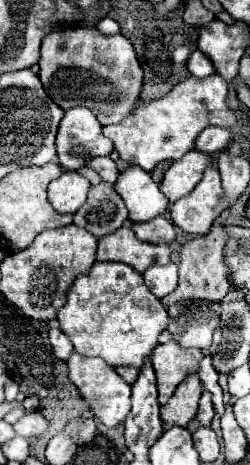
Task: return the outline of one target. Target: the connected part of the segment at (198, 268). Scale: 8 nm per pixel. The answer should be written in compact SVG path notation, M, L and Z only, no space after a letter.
M227 211L219 217L219 221L213 225L213 229L199 239L193 239L183 245L181 249L181 263L179 263L179 285L173 293L161 299L165 307L177 303L179 299L207 299L207 301L221 301L227 291L231 289L231 283L227 279L227 267L225 267L225 255L223 247L229 241L229 235L223 231L223 219L227 217Z

